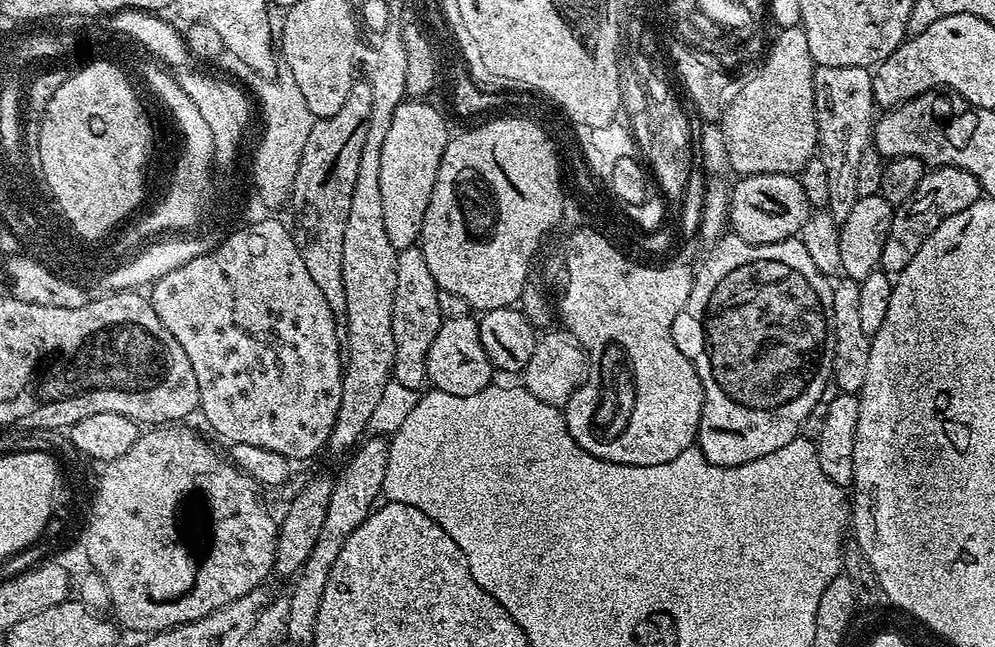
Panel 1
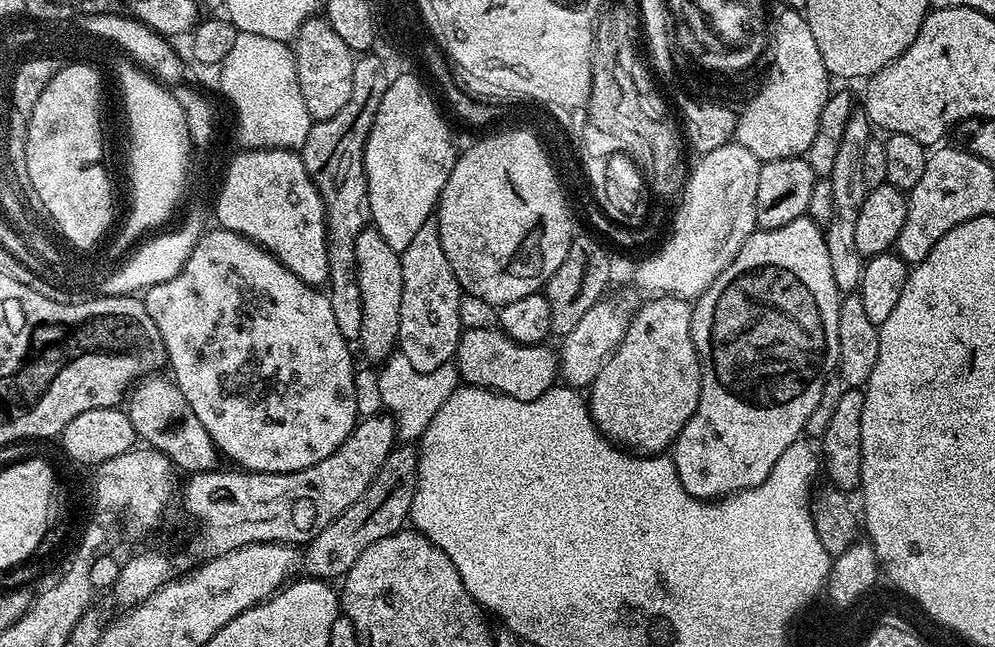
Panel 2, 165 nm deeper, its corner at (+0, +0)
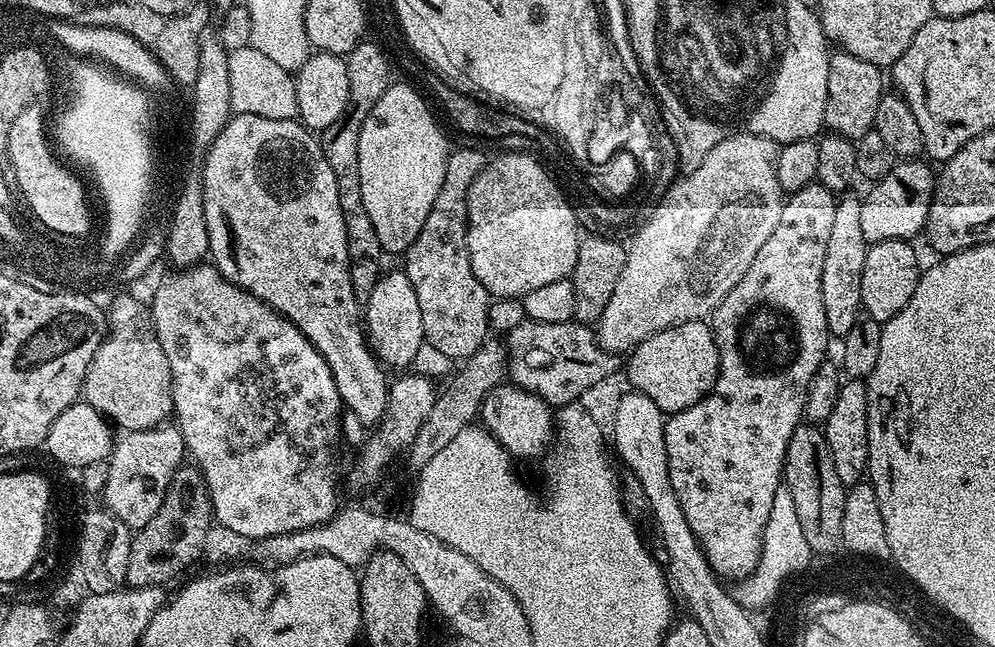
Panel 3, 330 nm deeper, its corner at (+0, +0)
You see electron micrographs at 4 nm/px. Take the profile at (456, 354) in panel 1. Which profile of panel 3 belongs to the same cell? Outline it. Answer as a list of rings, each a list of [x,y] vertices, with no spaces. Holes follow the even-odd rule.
[[[525,318],[522,322],[522,326],[514,326],[512,332],[507,333],[506,336],[506,347],[508,350],[508,366],[506,369],[507,375],[510,377],[511,383],[515,384],[517,388],[525,388],[528,392],[534,393],[536,396],[541,396],[549,404],[549,406],[563,406],[565,404],[571,404],[573,402],[579,401],[580,395],[583,392],[588,392],[591,390],[595,384],[600,384],[604,380],[604,376],[608,376],[612,371],[615,370],[616,364],[614,361],[613,353],[605,350],[604,347],[599,342],[597,333],[593,331],[589,325],[585,323],[573,322],[572,320],[567,320],[566,322],[534,322]]]

